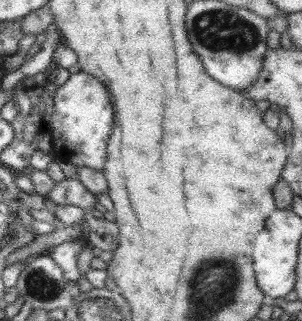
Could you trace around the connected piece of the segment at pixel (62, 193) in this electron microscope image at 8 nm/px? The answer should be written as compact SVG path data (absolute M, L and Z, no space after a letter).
M65 179L55 183L53 189L46 195L57 205L73 205L85 211L93 209L98 202L96 195L87 190L83 183L77 179Z

